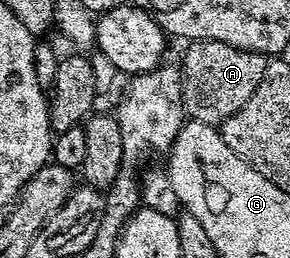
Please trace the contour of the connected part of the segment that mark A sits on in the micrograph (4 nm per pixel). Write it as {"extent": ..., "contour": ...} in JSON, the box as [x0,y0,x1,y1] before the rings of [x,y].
{"extent":[182,42,269,127],"contour":[[[221,42],[187,43],[188,51],[182,61],[182,100],[184,113],[193,122],[219,127],[230,116],[237,114],[254,96],[254,88],[262,84],[264,69],[269,59],[242,48],[227,46]]]}

